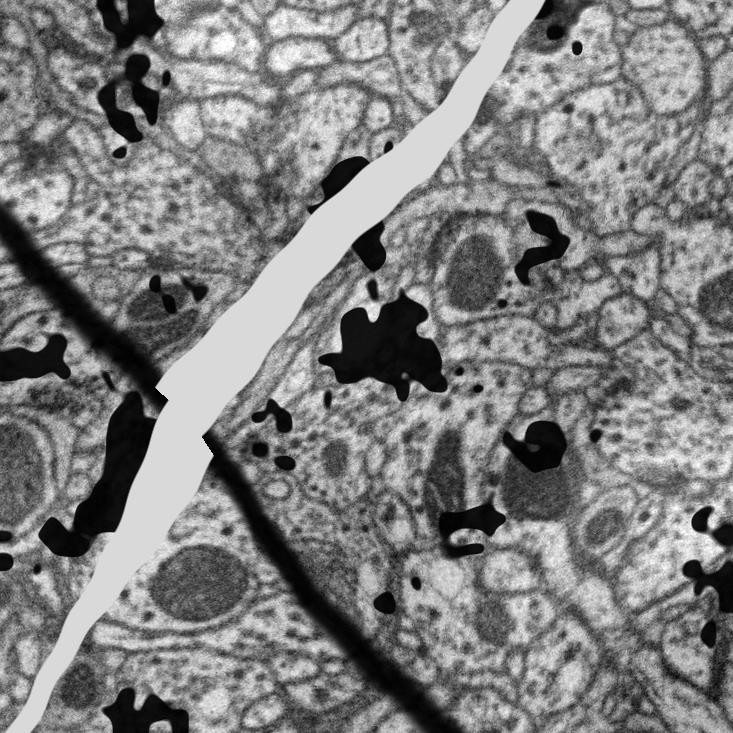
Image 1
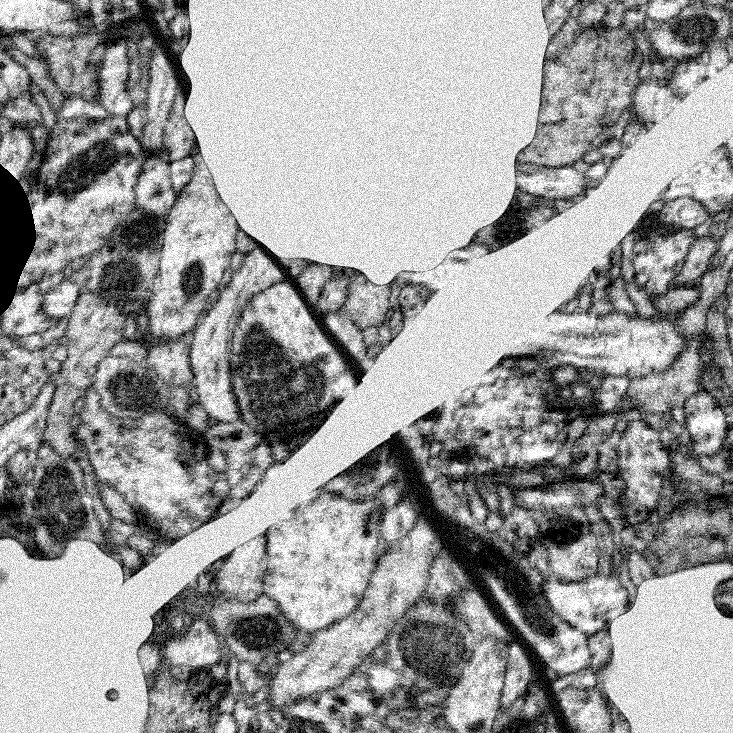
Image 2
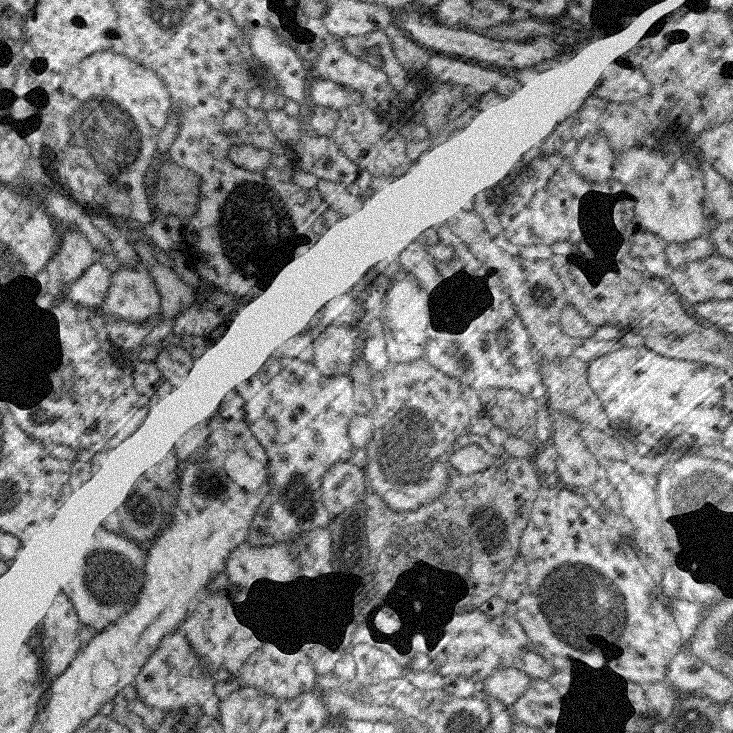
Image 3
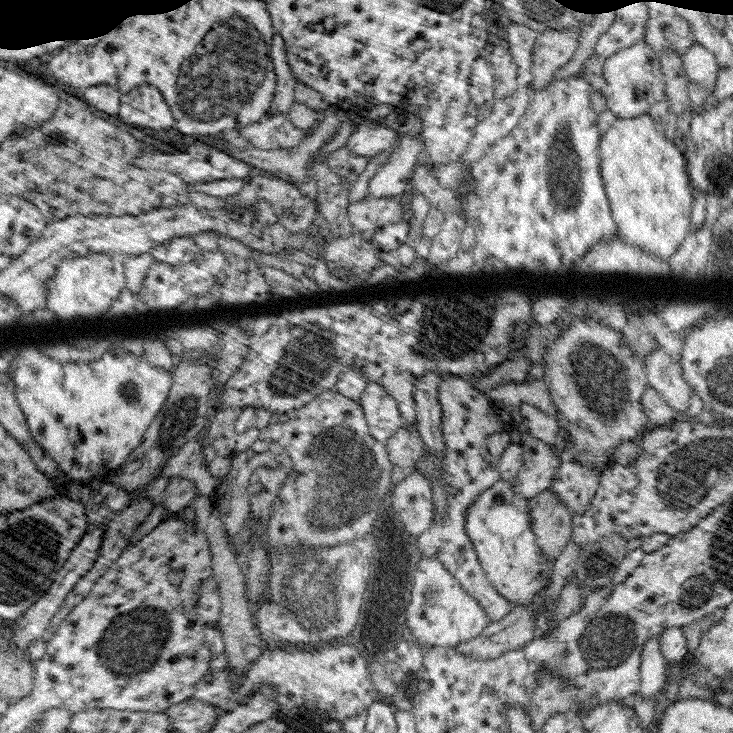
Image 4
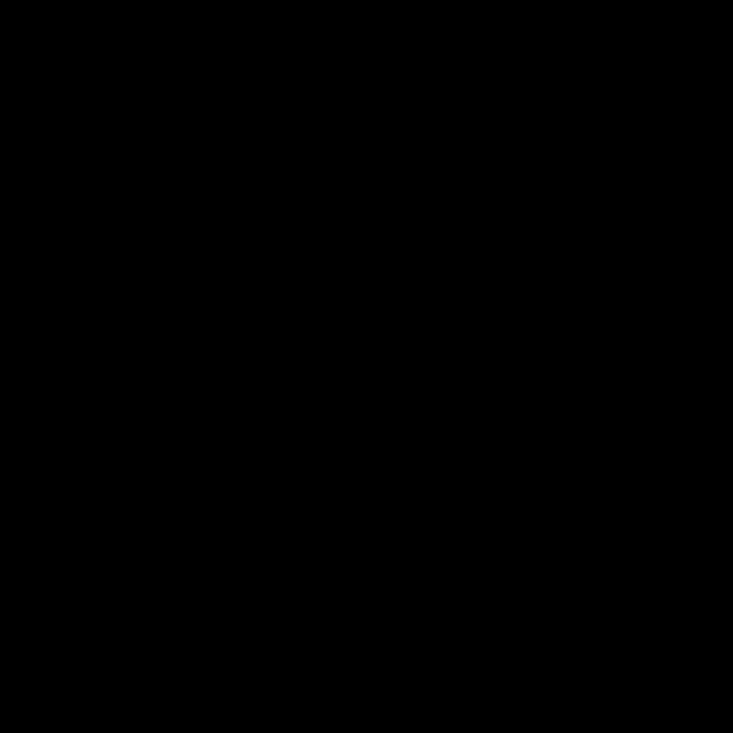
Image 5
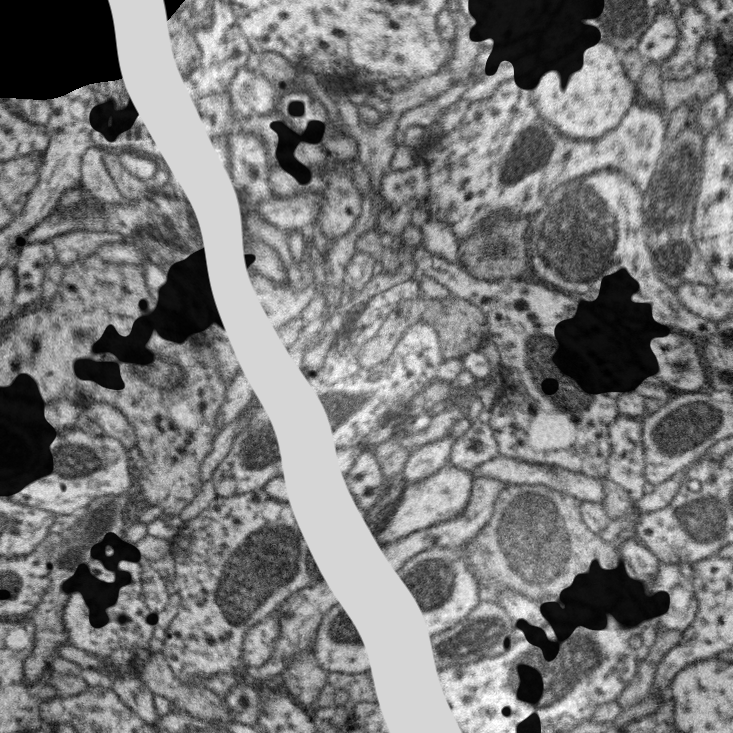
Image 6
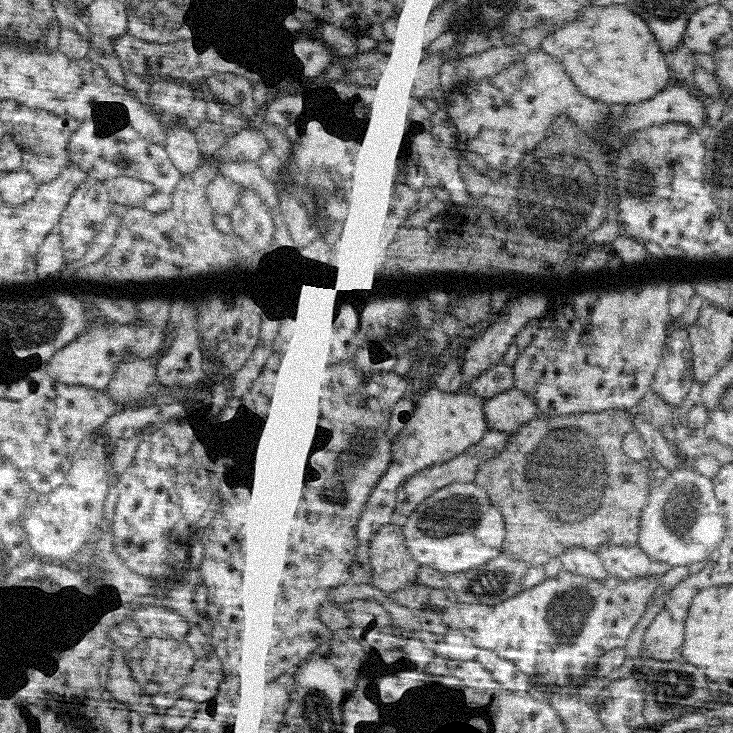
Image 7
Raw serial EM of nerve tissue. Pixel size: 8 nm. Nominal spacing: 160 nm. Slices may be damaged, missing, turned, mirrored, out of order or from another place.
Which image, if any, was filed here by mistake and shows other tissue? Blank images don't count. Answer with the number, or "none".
2

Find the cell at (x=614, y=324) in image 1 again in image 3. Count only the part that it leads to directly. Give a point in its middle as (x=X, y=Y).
(x=92, y=288)

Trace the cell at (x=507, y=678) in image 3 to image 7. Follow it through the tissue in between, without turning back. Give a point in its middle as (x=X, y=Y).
(x=153, y=620)

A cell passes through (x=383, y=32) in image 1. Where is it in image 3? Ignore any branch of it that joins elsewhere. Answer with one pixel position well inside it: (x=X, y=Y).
(x=344, y=16)

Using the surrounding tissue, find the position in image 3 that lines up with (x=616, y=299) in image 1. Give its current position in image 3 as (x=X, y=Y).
(x=106, y=262)

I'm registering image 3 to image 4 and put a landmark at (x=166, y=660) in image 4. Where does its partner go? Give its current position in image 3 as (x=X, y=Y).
(x=549, y=618)

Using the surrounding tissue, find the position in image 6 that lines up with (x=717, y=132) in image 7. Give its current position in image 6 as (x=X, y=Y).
(x=662, y=174)

